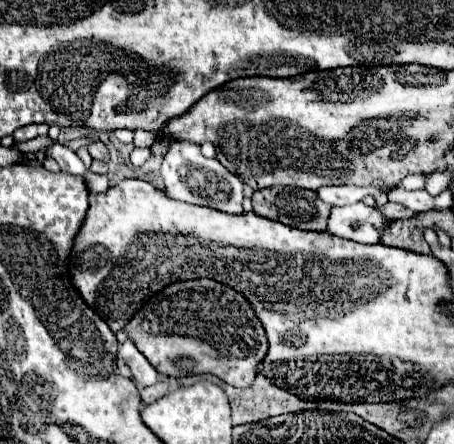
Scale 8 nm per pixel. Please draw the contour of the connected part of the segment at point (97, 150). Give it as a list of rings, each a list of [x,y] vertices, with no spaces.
[[[92,142],[92,144],[88,146],[88,150],[90,150],[90,156],[96,158],[96,160],[102,160],[102,162],[108,162],[108,160],[110,160],[108,148],[106,148],[102,142]]]

